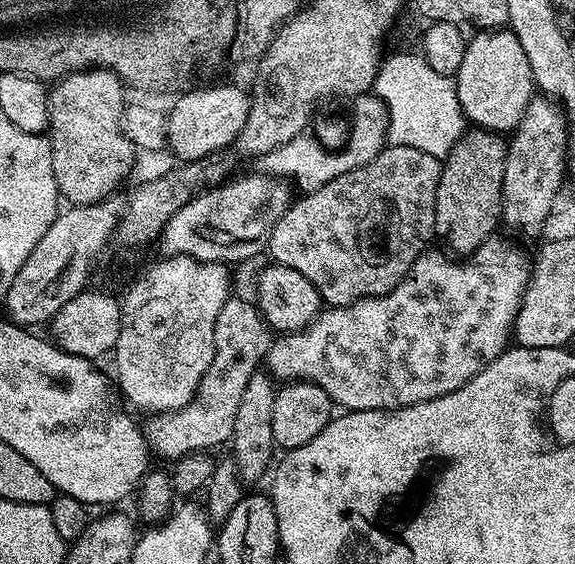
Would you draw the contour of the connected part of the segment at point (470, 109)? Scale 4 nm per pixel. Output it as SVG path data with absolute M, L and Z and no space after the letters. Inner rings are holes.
M509 28L479 29L477 33L475 38L471 37L467 41L464 60L460 63L456 75L460 108L462 113L466 115L467 123L483 130L492 130L495 134L505 135L518 127L524 116L524 108L528 108L530 99L535 97L536 87L532 68L529 67L528 58L525 56L519 40Z

